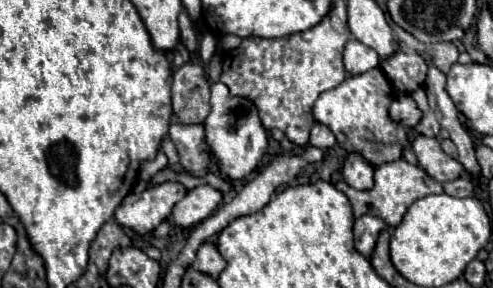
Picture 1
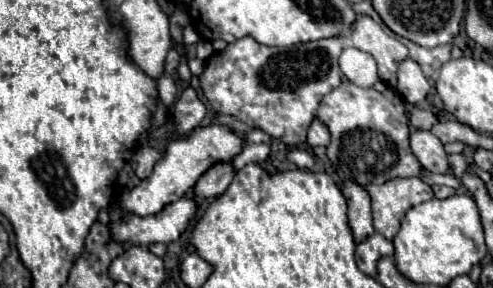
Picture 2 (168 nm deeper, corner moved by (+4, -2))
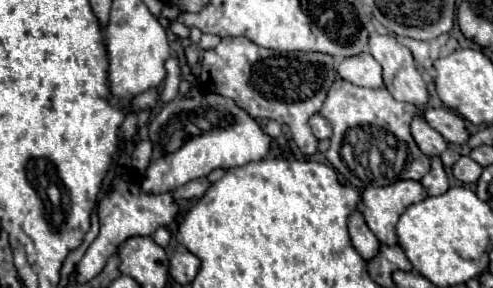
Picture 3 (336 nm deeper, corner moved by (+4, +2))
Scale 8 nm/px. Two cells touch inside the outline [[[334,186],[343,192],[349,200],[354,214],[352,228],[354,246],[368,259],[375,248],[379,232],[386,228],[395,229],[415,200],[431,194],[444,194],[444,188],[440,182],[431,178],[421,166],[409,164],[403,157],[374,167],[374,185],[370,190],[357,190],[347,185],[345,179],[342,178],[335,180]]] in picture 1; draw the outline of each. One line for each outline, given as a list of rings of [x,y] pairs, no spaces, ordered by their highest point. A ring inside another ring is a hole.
[[[403,157],[374,167],[374,185],[370,190],[357,190],[347,185],[345,179],[342,178],[335,180],[334,186],[347,196],[354,219],[364,214],[379,216],[390,230],[395,229],[401,223],[403,215],[407,213],[407,209],[415,200],[431,194],[444,194],[444,188],[440,182],[431,178],[421,166],[409,164]]]
[[[364,214],[354,219],[352,232],[354,236],[354,246],[357,251],[363,254],[365,258],[370,259],[379,232],[386,228],[387,224],[385,224],[379,216]]]

